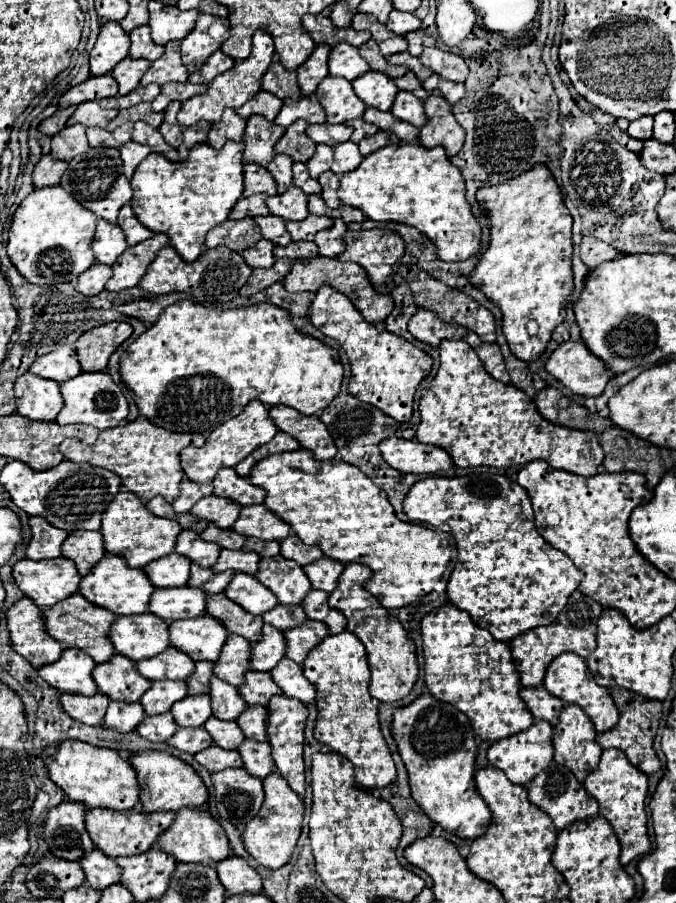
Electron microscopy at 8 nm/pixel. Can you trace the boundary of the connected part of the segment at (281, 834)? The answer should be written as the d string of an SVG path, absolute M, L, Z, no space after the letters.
M270 773L264 779L264 805L260 809L260 813L246 825L242 839L244 839L244 849L264 867L268 869L280 869L282 865L288 863L288 859L292 857L294 845L300 837L300 829L302 829L302 817L304 817L304 803L302 799L288 787L288 783L284 781L282 775L278 773Z

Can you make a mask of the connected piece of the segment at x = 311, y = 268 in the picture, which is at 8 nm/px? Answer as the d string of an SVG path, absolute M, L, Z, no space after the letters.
M314 257L312 261L294 261L290 275L284 279L284 287L290 293L318 291L322 285L330 285L332 289L346 295L354 303L354 307L362 313L362 317L372 325L384 323L388 313L392 311L392 297L376 293L376 289L372 289L372 285L368 285L368 275L356 263L348 263L348 261L340 261L340 259L328 259L328 257Z

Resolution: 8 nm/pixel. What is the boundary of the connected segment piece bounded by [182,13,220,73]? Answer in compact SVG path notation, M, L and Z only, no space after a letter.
M200 13L198 21L196 21L196 27L194 31L182 41L182 61L188 69L188 73L194 73L196 69L200 69L204 65L204 61L220 49L220 41L218 39L212 39L208 35L208 29L210 25L216 21L218 17L212 17L212 15L206 15L206 13Z

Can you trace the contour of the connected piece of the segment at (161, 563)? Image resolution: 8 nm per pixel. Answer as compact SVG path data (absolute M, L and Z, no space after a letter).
M170 553L146 563L142 571L148 575L154 587L180 587L188 583L190 565L192 563L186 557L180 557L178 553Z

